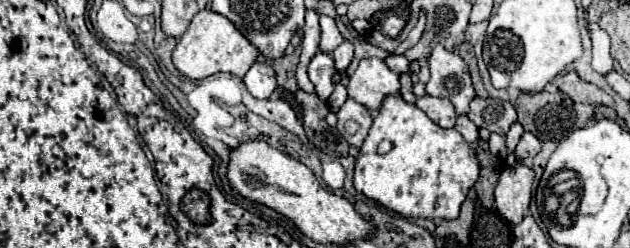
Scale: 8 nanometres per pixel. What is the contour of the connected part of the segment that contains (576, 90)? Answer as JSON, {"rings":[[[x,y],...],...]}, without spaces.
{"rings":[[[566,71],[562,75],[558,75],[554,79],[556,87],[566,93],[572,101],[578,101],[578,103],[590,103],[590,105],[608,105],[608,107],[614,107],[614,99],[602,91],[600,87],[592,85],[592,83],[586,83],[578,77],[576,71]]]}

